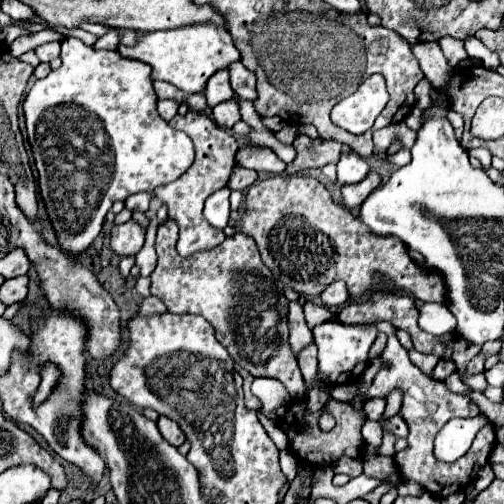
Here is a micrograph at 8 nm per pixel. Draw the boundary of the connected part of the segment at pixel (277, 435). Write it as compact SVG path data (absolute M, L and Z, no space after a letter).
M259 412L258 418L277 448L279 450L286 449L288 447L288 439L280 426L273 422L273 420L267 418L261 412Z

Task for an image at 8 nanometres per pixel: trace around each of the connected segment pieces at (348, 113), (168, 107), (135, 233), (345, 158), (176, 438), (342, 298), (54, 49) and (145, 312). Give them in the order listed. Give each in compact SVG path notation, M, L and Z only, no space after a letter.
M381 74L369 76L355 94L343 98L331 110L331 120L335 126L349 130L351 134L363 134L371 130L375 118L389 102L389 92L385 78Z
M161 100L159 104L157 104L157 110L159 110L159 114L169 122L175 114L177 114L177 110L179 110L179 104L175 102L175 100Z
M129 220L121 226L113 226L109 246L119 256L135 256L143 248L143 242L145 242L145 228Z
M345 152L337 162L337 182L339 184L357 184L369 174L369 164L355 152Z
M159 416L157 420L157 426L159 426L159 432L163 434L163 438L173 444L173 446L181 446L185 442L185 434L181 432L181 428L167 416Z
M345 282L329 284L323 290L321 300L323 300L325 306L345 306L349 302L349 294L347 294L347 288L345 288Z
M49 42L49 44L43 44L39 48L35 48L35 54L41 62L51 62L53 58L59 56L59 42Z
M147 296L141 304L139 304L139 314L141 316L149 316L149 314L161 314L161 312L167 312L167 308L165 308L165 304L159 300L159 298L155 298L155 296Z

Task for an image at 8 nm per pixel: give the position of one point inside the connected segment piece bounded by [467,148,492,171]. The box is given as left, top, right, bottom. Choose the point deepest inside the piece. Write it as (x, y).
(484, 157)

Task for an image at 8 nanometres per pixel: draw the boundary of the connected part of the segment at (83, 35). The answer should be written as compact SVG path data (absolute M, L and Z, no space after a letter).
M50 26L53 31L59 32L64 36L73 36L79 38L87 45L95 44L98 37L92 33L84 31L80 28L76 28L75 30L67 30L67 28L61 28L61 26Z

